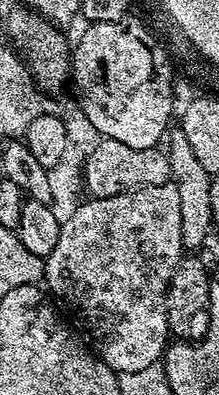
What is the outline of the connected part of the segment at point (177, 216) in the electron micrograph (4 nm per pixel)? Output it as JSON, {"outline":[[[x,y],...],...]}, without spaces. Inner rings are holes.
{"outline":[[[166,182],[160,186],[150,186],[140,190],[130,190],[121,196],[109,196],[108,198],[91,198],[80,201],[79,207],[72,217],[64,222],[61,228],[61,236],[57,239],[57,245],[53,247],[53,252],[43,263],[43,278],[47,282],[46,289],[52,295],[56,294],[65,305],[71,309],[71,314],[83,325],[83,330],[95,341],[94,349],[97,351],[99,359],[116,375],[125,372],[141,372],[141,368],[149,368],[156,365],[164,357],[169,345],[169,331],[167,328],[167,289],[169,280],[177,268],[181,257],[181,204],[177,196],[177,188],[174,182]]]}

